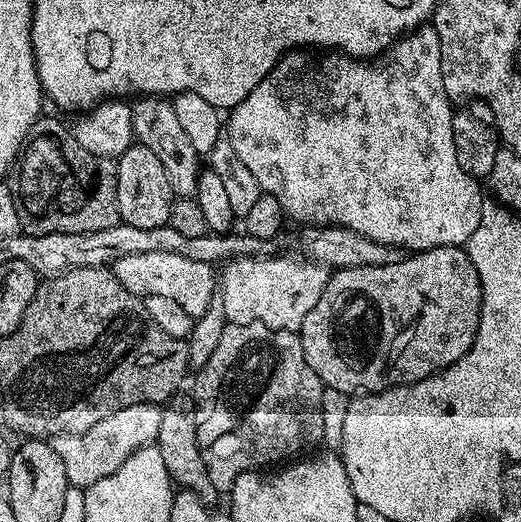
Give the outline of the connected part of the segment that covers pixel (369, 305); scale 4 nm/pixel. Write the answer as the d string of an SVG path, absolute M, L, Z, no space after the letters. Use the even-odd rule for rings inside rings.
M462 247L434 248L424 252L404 255L401 262L393 262L389 266L357 266L356 268L340 268L328 279L321 298L317 298L317 306L305 314L303 325L299 327L298 334L301 346L305 350L305 362L313 366L313 374L323 383L324 388L332 388L348 394L370 394L383 392L387 388L400 388L403 384L415 384L427 376L434 376L442 368L448 368L453 362L461 359L473 346L479 329L479 311L483 305L483 291L481 278Z

